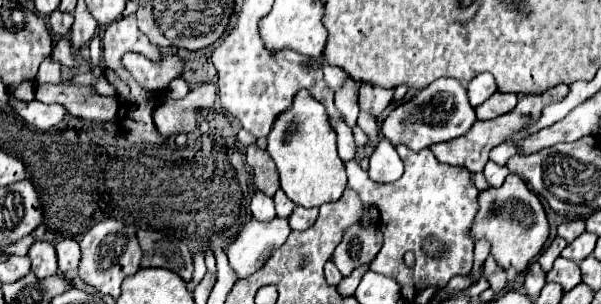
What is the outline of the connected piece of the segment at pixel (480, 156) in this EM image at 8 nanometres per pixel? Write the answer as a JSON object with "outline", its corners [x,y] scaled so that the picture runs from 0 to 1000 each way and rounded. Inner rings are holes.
{"outline":[[[928,276],[925,289],[915,289],[912,303],[899,309],[899,316],[869,316],[859,342],[855,362],[849,362],[845,375],[835,375],[822,395],[795,395],[789,408],[789,421],[782,421],[782,434],[775,447],[755,454],[749,467],[735,467],[735,474],[722,474],[715,480],[715,493],[722,500],[722,513],[739,533],[739,539],[765,539],[775,546],[782,566],[802,566],[805,539],[812,533],[812,507],[822,480],[849,461],[849,447],[859,447],[862,434],[869,434],[869,421],[875,421],[875,408],[889,408],[889,395],[895,395],[895,368],[902,368],[902,355],[908,355],[908,342],[918,336],[932,336],[938,329],[938,316],[945,309],[945,283],[942,276]]]}

